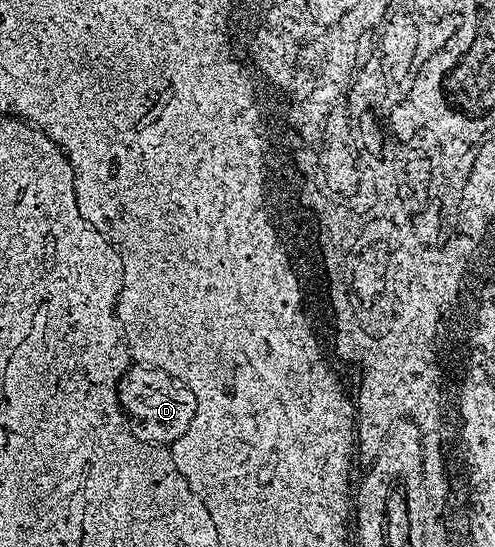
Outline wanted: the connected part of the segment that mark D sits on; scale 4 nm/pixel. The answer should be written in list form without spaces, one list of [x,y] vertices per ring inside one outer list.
[[[130,363],[117,383],[117,393],[127,426],[143,442],[173,446],[192,424],[194,427],[199,412],[198,395],[172,372],[159,370],[150,364]]]

